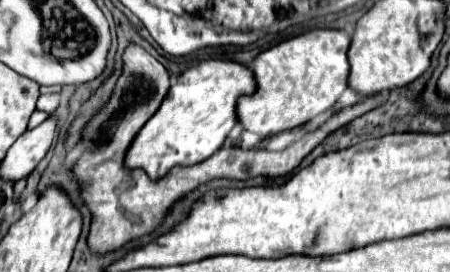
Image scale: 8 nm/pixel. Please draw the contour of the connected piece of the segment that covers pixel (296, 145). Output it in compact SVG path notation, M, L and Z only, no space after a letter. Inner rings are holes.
M128 45L124 51L124 71L122 77L118 79L116 91L112 93L112 99L108 101L106 107L98 111L98 115L90 121L90 125L84 131L84 141L86 141L86 151L78 159L74 173L78 179L84 183L82 197L86 205L90 207L92 213L92 229L88 235L88 245L96 253L108 253L120 249L126 241L150 233L154 227L158 227L170 209L170 205L180 199L184 193L196 189L198 185L218 179L218 177L228 177L228 179L252 179L258 175L266 177L280 177L286 175L288 171L296 169L300 161L318 145L324 141L326 135L338 131L342 125L348 125L354 117L360 117L362 113L368 113L378 107L380 95L366 97L358 101L356 105L342 107L328 115L316 129L306 131L298 141L290 143L282 151L244 151L240 147L228 147L216 151L212 157L198 165L190 165L190 169L170 169L166 177L158 181L150 181L146 177L144 169L136 169L136 175L130 175L130 171L124 167L124 155L138 135L138 131L146 125L146 121L158 111L164 95L168 93L170 87L170 77L168 71L162 63L158 63L148 51L144 51L140 45Z

